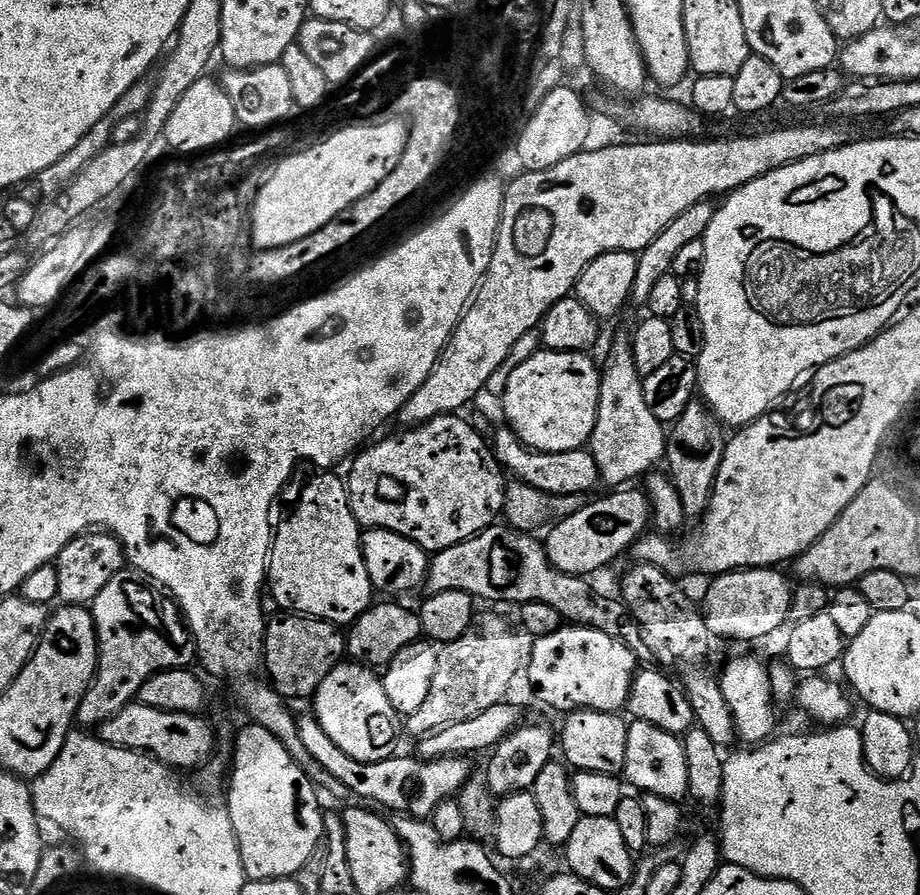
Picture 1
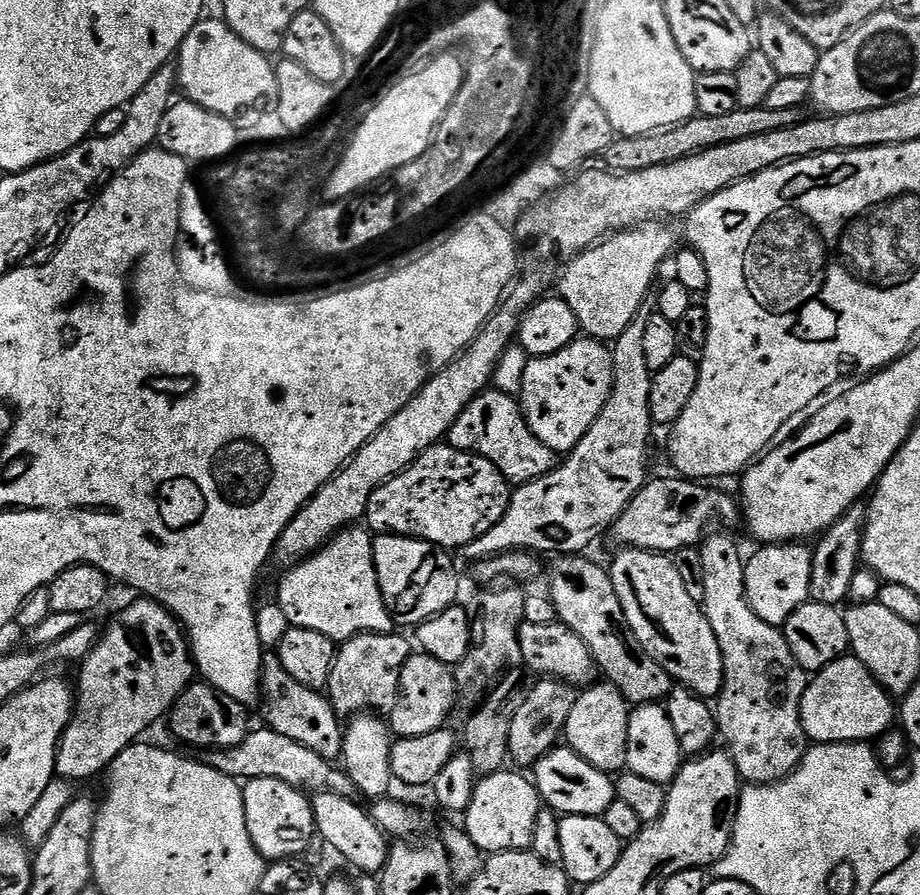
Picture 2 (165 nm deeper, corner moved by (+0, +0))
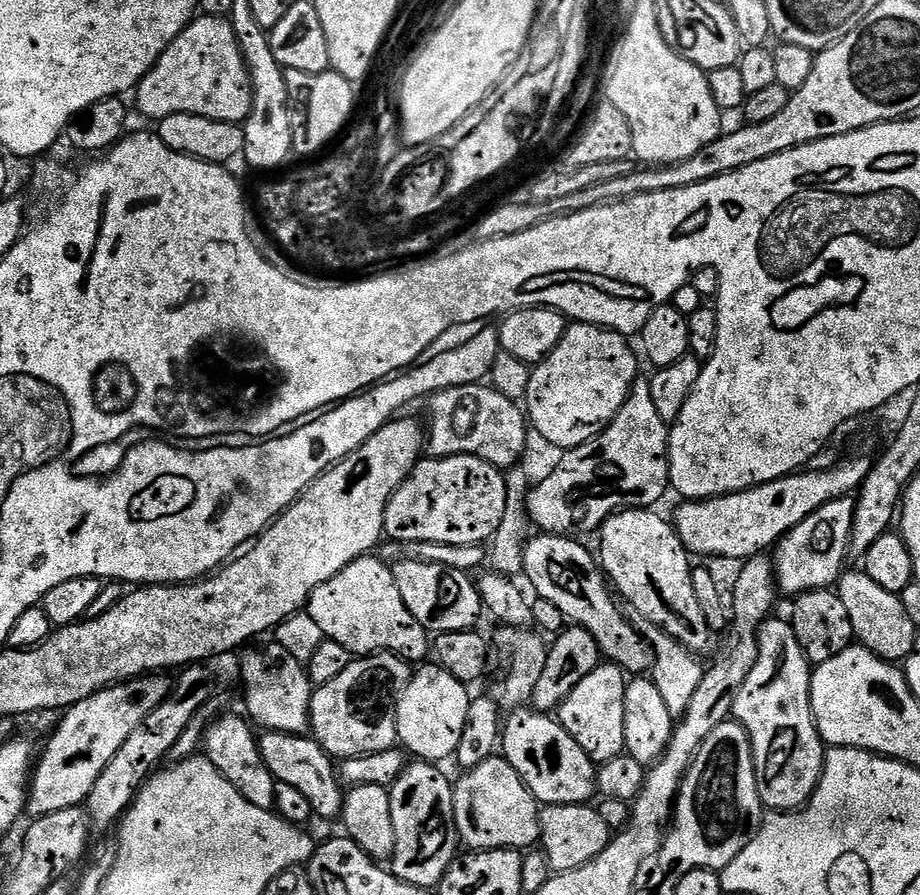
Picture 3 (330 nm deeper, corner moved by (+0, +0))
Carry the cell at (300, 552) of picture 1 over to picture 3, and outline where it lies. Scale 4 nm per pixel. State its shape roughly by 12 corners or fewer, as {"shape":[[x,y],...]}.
{"shape":[[359,556],[308,595],[353,657],[429,655],[392,568]]}

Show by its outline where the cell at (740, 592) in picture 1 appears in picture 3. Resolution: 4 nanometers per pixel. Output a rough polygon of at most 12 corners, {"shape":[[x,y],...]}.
{"shape":[[830,501],[775,545],[783,595],[831,589],[856,501]]}

